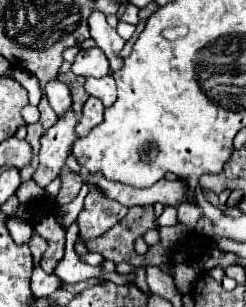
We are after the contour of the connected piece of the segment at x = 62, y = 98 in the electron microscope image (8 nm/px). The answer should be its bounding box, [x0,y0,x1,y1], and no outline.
[41,80,71,114]

